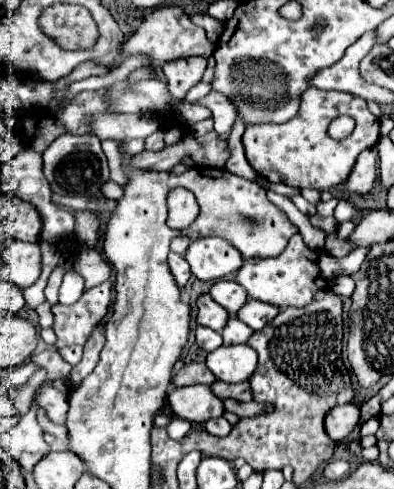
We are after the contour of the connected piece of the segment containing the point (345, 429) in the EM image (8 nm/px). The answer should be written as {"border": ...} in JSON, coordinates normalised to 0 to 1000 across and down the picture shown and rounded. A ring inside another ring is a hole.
{"border":[[[896,824],[855,828],[825,845],[825,881],[845,902],[865,902],[896,881],[896,873],[911,869],[911,861],[916,861],[916,849],[906,828]]]}

